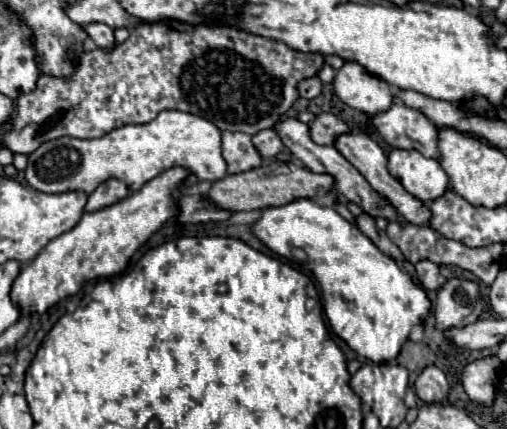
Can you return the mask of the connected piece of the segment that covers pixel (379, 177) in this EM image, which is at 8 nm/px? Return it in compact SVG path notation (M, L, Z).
M353 130L349 134L341 134L337 138L337 144L335 148L363 174L363 178L397 210L397 214L407 220L409 224L413 226L427 226L429 220L431 220L431 210L425 202L421 202L419 198L413 198L403 186L401 182L397 182L397 178L393 178L389 172L387 172L387 156L383 154L383 150L377 146L377 142L373 142L367 134L359 132L359 130Z

